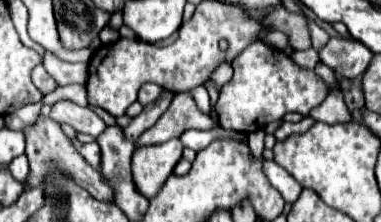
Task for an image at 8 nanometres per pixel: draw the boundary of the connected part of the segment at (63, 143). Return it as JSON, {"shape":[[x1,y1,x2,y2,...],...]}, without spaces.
{"shape":[[39,115,37,121,31,127,23,129,23,133,25,133,25,143,27,143,25,155,29,157,29,165,31,165,31,179,29,179,29,183,33,187,43,183,43,179,45,179,45,175,47,175,47,171,51,167,59,167,63,173,71,175,77,181,77,185,87,189,95,199,105,201,105,203,115,203,113,201,113,193,109,193,109,187,105,185,105,181,101,181,101,173,97,173,97,169,87,165,87,161,77,153,77,149,73,149,71,139,61,131,59,123,55,123,51,117]]}

